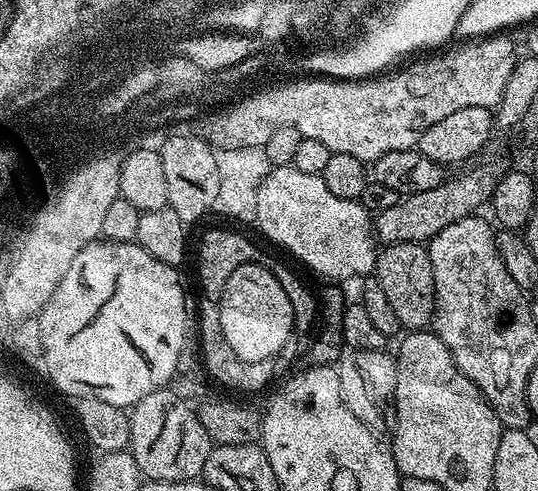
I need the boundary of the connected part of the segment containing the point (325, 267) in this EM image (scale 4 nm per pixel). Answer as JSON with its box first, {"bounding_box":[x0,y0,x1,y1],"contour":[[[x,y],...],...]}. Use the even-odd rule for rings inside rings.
{"bounding_box":[255,165,378,281],"contour":[[[291,165],[284,167],[273,166],[270,173],[263,179],[257,191],[257,211],[255,213],[255,222],[270,240],[278,245],[281,244],[286,250],[290,251],[316,274],[326,277],[322,279],[343,281],[350,276],[366,277],[373,272],[374,265],[377,261],[378,249],[376,246],[376,238],[373,234],[373,218],[371,217],[371,214],[364,206],[362,206],[361,202],[341,199],[340,196],[333,195],[332,191],[329,191],[328,187],[325,186],[321,174],[307,175],[302,171],[296,171],[294,166]]]}

